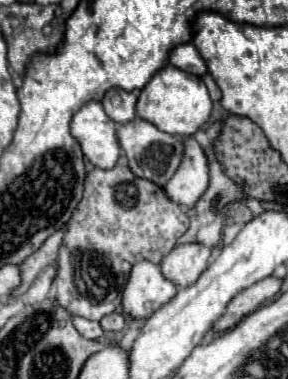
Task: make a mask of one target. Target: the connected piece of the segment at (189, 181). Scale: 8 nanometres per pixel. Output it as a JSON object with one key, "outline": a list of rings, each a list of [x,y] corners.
{"outline":[[[189,137],[185,141],[183,163],[171,181],[163,187],[167,197],[185,209],[191,209],[209,187],[209,159],[201,145]]]}

